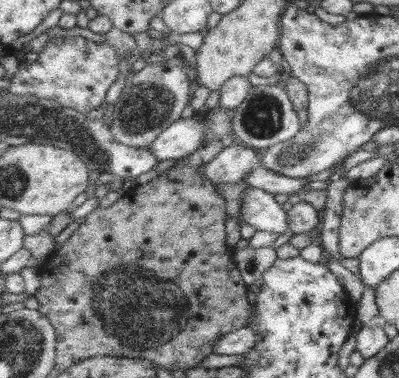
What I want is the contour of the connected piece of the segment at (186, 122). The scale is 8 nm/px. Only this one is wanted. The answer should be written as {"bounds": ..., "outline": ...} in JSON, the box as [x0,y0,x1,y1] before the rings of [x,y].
{"bounds":[147,115,206,161],"outline":[[[184,115],[156,135],[147,150],[158,161],[183,159],[202,145],[206,136],[205,128],[206,124],[202,120]]]}

